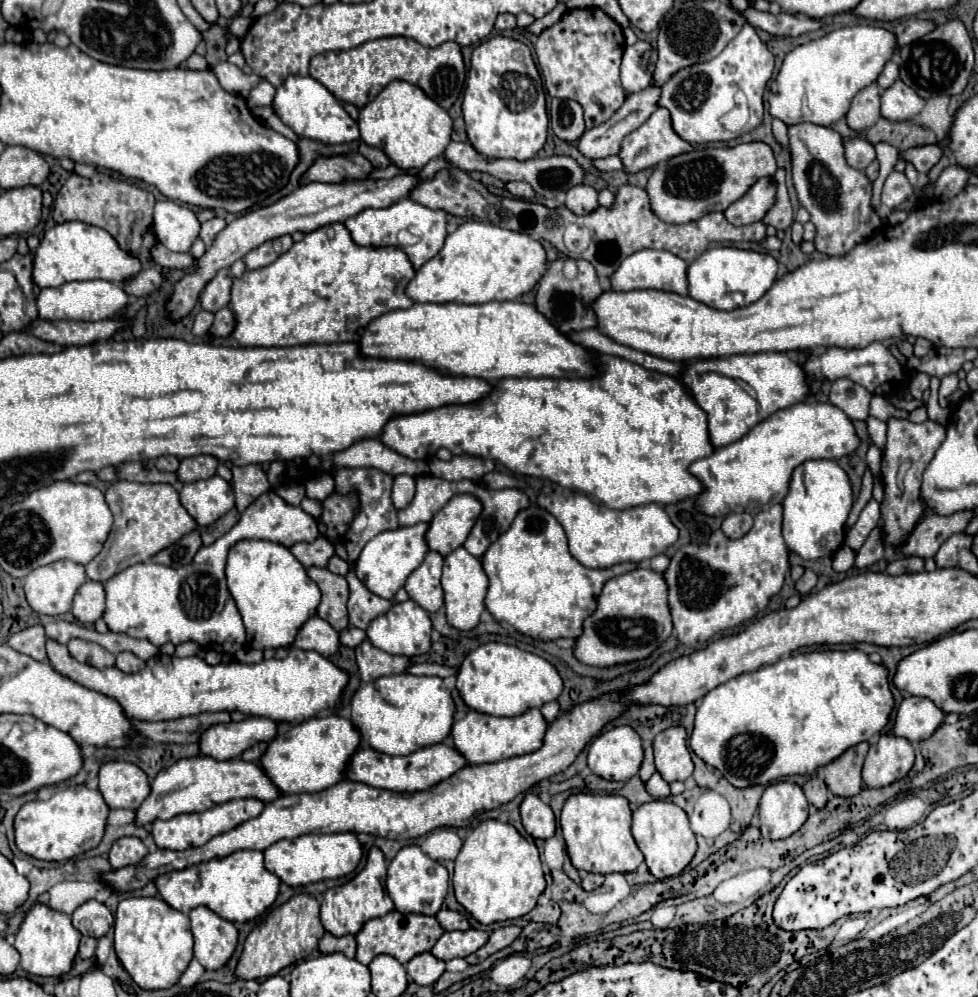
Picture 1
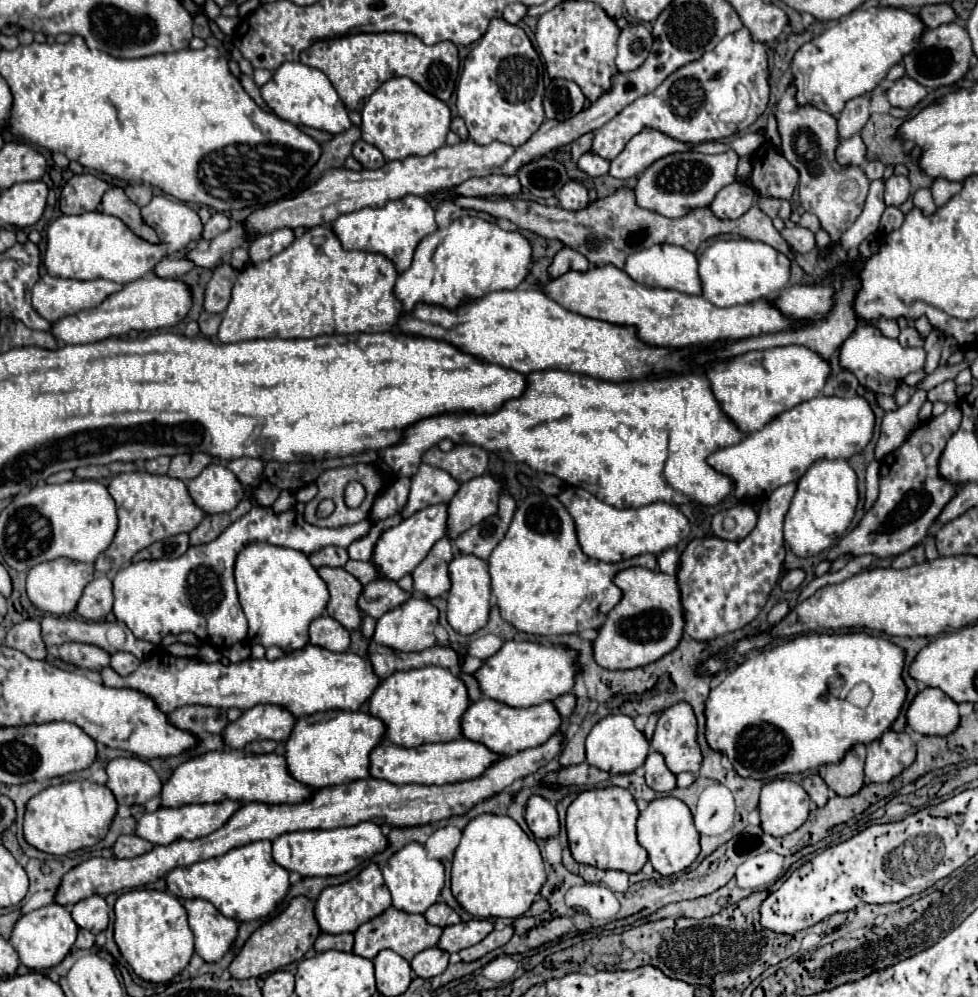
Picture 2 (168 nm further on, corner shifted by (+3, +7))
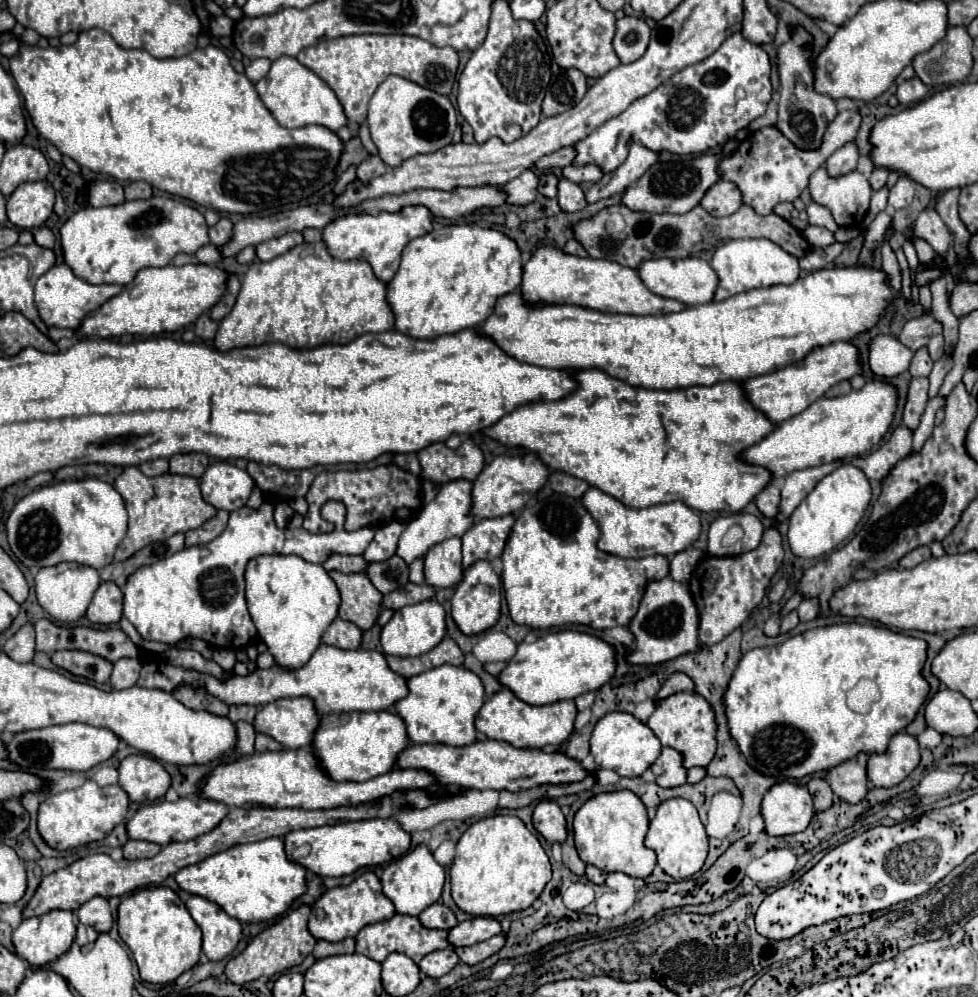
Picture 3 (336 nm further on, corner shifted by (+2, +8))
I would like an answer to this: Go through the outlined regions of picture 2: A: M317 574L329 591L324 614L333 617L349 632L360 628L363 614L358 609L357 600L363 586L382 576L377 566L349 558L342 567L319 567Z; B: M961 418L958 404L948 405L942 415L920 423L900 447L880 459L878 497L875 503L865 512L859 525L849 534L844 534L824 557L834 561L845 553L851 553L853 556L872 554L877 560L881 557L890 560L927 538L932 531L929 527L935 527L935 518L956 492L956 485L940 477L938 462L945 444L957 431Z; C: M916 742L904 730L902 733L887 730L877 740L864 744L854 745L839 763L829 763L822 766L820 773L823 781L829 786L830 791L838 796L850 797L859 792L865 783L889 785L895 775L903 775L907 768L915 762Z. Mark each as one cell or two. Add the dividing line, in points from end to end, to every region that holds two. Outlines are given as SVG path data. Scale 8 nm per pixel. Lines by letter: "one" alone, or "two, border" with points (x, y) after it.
A: two, border (341, 568), (344, 568), (364, 585)
B: one
C: two, border (866, 746), (863, 762), (865, 782)

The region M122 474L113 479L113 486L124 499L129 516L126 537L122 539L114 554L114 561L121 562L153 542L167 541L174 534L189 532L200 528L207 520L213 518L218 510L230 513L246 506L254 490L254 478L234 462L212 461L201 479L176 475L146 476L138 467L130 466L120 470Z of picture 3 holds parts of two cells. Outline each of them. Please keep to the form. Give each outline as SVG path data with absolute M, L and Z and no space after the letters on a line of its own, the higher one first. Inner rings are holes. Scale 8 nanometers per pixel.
M212 461L200 479L200 488L204 500L212 504L217 510L226 510L228 513L246 506L255 486L254 478L245 469L241 470L234 462L229 461Z
M130 466L120 470L122 474L113 479L113 486L124 499L129 516L126 537L122 539L114 554L114 561L121 562L153 542L167 541L174 534L200 528L213 518L218 510L202 497L200 479L176 475L146 476L138 467Z

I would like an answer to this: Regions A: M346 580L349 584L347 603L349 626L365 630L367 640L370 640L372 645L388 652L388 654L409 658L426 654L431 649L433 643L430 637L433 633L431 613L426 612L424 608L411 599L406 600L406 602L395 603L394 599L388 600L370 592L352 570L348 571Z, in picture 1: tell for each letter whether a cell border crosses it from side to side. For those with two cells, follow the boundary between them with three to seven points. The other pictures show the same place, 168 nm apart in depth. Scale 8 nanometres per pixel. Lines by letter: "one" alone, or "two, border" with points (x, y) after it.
A: two, border (395, 603), (390, 609), (378, 615), (364, 629)

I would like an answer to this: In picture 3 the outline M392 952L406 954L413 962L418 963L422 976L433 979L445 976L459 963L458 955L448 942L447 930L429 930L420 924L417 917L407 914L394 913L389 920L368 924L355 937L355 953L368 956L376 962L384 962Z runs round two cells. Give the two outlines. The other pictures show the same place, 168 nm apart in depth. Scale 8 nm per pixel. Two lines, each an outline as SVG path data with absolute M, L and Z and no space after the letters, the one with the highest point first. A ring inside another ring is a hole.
M394 913L394 916L391 916L389 920L368 924L361 928L355 937L355 953L368 956L368 958L372 958L379 963L384 962L392 952L406 954L413 962L419 963L419 960L422 960L430 952L449 947L451 947L451 944L448 942L447 930L429 930L420 924L417 917L407 916L407 914Z
M449 947L430 952L419 960L418 966L422 976L438 979L452 971L458 963L458 955L454 952L453 947Z

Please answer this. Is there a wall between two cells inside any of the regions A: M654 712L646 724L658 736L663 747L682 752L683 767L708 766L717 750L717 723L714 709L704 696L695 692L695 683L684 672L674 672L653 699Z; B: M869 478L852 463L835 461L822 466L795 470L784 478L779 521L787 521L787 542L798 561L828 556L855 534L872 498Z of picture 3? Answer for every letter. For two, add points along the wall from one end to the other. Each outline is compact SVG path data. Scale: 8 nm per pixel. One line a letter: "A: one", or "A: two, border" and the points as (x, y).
A: two, border (694, 691), (676, 691), (665, 697), (655, 699)
B: two, border (844, 462), (825, 475), (813, 487), (790, 513), (787, 520)

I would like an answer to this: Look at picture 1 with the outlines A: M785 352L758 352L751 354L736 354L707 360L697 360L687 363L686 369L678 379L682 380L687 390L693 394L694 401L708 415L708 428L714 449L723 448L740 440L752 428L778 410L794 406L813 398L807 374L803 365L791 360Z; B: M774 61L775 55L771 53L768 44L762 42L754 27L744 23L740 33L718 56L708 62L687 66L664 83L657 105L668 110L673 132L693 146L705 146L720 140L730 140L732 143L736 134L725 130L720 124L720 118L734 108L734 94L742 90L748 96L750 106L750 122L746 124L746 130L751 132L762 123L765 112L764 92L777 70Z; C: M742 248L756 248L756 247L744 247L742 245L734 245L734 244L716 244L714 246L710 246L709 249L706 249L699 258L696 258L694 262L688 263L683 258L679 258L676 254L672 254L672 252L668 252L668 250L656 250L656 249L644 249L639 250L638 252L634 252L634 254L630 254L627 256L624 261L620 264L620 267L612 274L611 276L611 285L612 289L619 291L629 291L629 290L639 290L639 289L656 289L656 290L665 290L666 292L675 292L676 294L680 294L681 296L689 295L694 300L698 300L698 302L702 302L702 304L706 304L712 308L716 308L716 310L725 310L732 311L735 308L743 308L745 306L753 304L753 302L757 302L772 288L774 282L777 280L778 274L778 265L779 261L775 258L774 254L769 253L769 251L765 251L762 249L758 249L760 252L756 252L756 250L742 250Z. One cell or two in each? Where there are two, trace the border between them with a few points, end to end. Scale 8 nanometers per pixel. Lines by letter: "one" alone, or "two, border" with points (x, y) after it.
A: one
B: one
C: two, border (689, 263), (686, 271), (689, 294)

